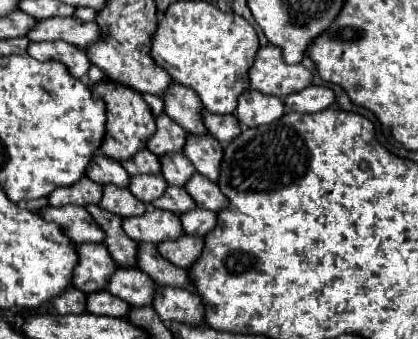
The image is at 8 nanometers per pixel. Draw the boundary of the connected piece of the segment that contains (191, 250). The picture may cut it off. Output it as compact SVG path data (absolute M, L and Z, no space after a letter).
M183 234L177 240L165 240L157 244L157 252L179 268L189 268L201 254L203 240L199 236Z

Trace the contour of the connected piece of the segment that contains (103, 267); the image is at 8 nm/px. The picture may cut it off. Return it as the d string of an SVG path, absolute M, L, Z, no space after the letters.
M75 244L75 248L77 246L79 264L75 266L75 280L71 280L71 284L87 294L103 290L117 264L111 260L105 244Z

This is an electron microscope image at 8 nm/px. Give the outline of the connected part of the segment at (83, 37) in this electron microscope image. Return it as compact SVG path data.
M51 18L51 20L39 20L35 28L27 34L31 42L39 40L63 40L71 46L85 48L87 44L99 40L99 26L93 22L83 22L79 18Z

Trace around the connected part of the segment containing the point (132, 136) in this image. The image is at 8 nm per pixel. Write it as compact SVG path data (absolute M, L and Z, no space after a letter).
M113 80L107 82L99 82L95 86L91 86L91 90L95 94L101 94L105 100L105 112L107 112L107 132L105 132L105 140L99 146L99 150L109 156L115 158L119 162L135 156L139 150L145 148L147 138L155 132L155 118L149 110L149 106L145 104L143 96L139 92L135 92L133 88L115 84Z

